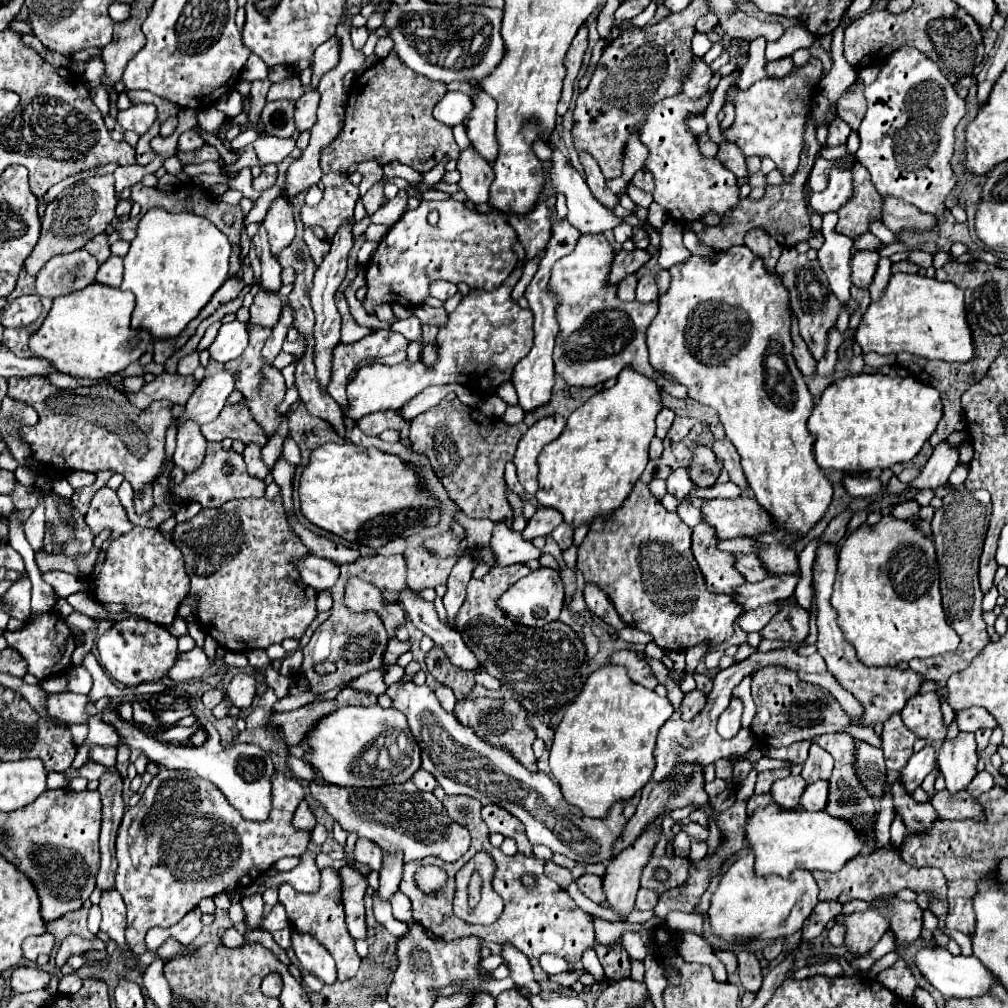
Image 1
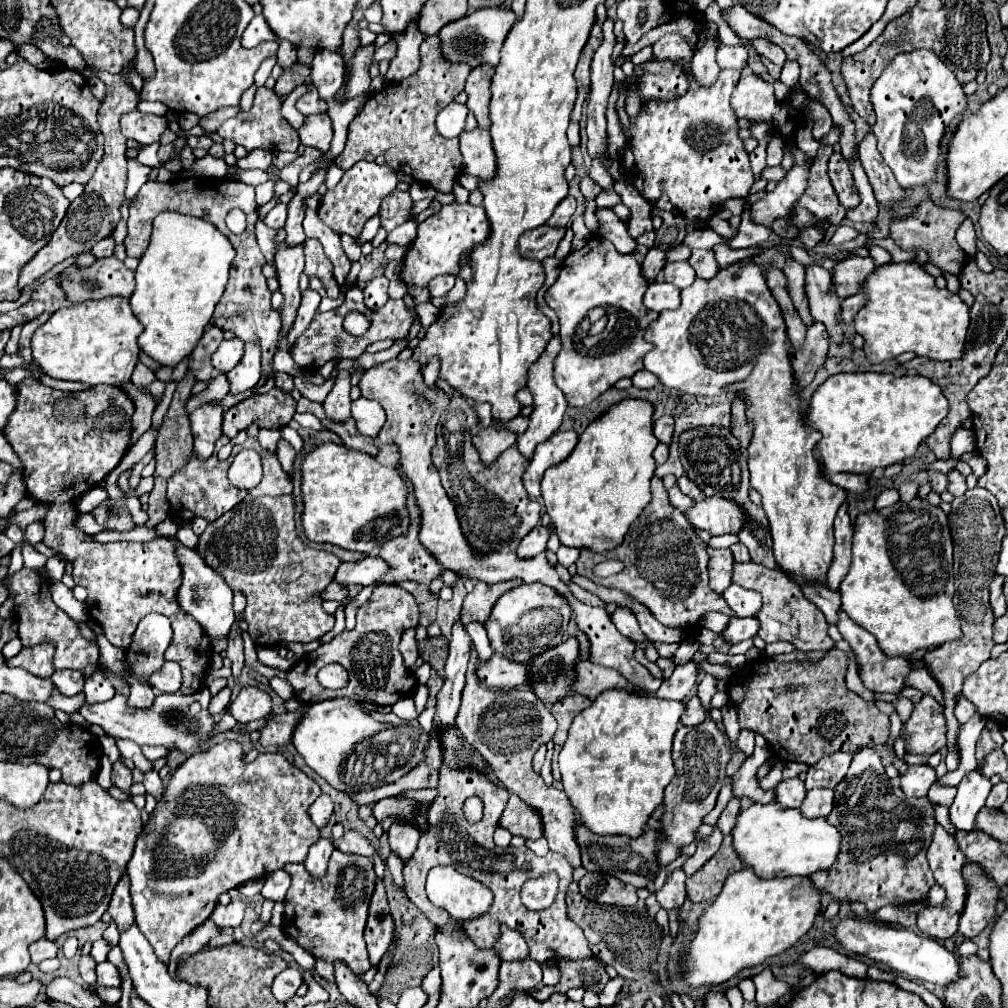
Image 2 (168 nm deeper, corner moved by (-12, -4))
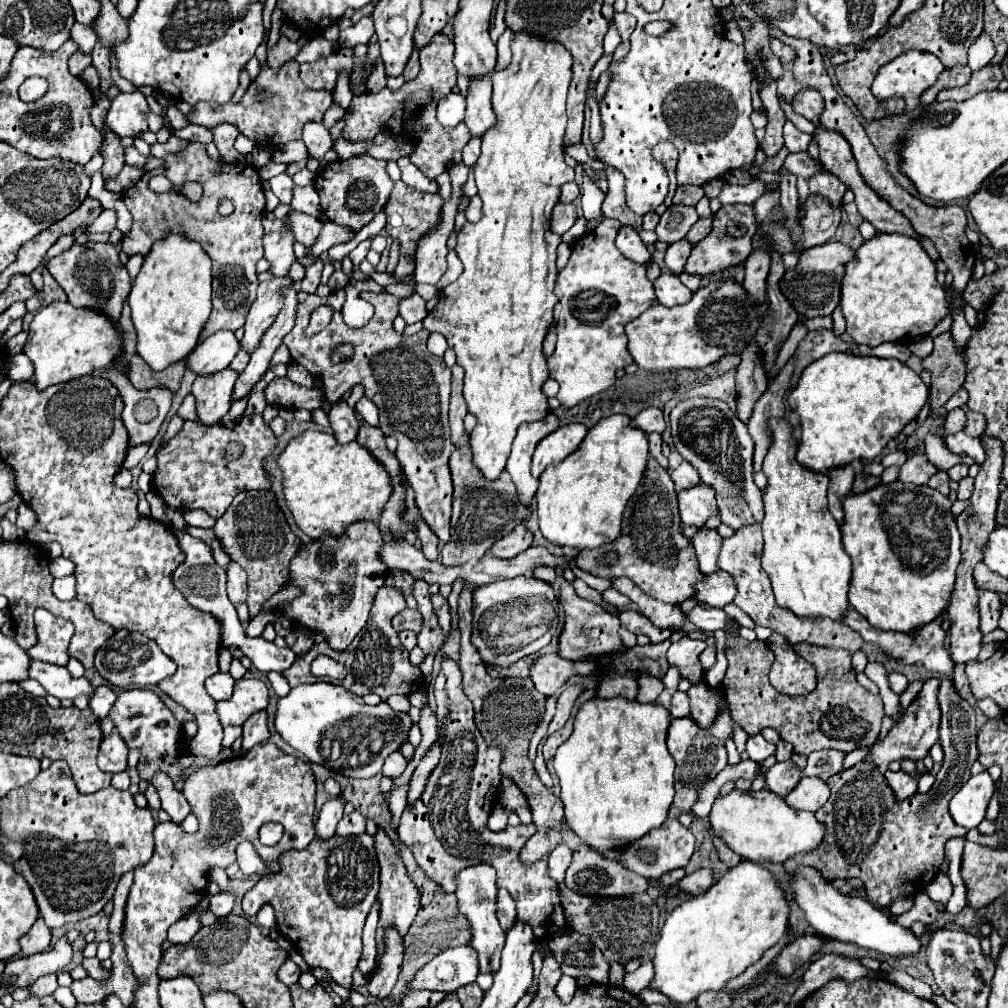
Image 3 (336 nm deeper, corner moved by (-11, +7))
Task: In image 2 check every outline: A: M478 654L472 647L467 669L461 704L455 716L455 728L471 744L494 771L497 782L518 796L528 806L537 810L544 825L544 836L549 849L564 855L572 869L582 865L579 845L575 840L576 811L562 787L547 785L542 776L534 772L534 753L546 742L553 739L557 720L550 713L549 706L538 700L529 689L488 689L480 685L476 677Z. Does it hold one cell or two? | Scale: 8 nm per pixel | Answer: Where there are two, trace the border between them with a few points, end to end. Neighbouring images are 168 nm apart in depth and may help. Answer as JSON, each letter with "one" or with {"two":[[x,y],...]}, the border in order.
{"A":"one"}

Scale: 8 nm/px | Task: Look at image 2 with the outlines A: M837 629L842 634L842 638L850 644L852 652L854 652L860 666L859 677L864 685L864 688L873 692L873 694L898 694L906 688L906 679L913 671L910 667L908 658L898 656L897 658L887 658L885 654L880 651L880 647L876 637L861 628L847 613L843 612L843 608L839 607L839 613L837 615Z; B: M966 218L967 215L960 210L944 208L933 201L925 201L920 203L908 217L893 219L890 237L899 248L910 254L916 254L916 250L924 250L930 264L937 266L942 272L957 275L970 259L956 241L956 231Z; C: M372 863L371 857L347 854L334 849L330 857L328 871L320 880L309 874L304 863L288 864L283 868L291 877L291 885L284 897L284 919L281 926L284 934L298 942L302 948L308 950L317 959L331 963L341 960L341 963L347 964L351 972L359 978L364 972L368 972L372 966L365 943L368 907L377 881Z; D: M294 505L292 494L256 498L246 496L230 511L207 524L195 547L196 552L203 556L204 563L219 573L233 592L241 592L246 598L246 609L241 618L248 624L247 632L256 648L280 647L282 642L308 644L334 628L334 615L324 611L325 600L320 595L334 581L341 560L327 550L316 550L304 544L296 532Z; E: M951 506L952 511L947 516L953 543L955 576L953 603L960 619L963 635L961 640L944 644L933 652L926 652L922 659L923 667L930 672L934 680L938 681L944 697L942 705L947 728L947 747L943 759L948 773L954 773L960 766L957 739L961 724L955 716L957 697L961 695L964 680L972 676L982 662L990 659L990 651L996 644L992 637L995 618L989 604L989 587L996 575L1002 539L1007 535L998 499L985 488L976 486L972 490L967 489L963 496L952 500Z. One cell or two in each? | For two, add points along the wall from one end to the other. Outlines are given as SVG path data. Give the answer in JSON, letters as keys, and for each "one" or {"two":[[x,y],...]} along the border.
{"A":"one","B":"one","C":"one","D":"one","E":"one"}

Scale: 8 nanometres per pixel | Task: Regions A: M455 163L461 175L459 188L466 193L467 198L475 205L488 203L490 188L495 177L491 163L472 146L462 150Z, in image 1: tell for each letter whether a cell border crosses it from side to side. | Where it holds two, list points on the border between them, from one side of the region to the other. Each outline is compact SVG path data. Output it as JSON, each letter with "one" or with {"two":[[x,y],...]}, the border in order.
{"A":"one"}

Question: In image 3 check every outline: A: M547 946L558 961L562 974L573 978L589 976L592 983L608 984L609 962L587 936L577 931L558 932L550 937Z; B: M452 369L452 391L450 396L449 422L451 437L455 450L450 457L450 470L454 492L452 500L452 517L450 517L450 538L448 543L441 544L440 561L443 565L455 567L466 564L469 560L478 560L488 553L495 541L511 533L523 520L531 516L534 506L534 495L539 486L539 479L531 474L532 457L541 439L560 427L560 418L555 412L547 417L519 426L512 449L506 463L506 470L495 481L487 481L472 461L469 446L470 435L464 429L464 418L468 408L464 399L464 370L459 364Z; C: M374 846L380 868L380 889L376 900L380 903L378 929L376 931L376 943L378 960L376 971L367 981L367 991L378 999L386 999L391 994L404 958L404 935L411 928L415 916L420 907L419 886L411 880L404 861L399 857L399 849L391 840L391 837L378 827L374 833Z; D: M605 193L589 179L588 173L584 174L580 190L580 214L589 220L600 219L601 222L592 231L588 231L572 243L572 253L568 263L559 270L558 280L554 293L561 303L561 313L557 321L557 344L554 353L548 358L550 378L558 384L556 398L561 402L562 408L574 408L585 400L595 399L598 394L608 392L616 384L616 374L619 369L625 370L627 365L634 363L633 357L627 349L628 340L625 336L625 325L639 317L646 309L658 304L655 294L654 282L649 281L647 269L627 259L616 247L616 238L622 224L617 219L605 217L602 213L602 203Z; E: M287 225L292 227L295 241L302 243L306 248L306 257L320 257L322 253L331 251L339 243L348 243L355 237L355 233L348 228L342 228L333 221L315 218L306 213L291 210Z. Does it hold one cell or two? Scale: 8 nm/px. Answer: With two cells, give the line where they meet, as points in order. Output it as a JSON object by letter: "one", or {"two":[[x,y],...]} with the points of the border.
{"A":"one","B":{"two":[[506,470],[514,485],[517,499],[532,508]]},"C":{"two":[[403,936],[390,923],[383,930],[383,945],[380,958]]},"D":"one","E":{"two":[[322,219],[321,228],[318,231],[319,234],[307,248]]}}

